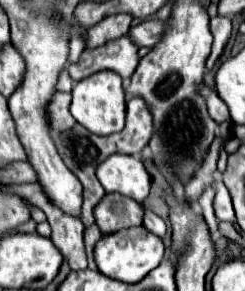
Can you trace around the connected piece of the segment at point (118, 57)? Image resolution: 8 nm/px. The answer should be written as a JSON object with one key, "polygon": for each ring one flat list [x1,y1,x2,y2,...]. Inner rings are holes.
{"polygon":[[121,36,117,40,111,40,103,46,85,50,75,64,67,66,67,72,71,80,83,80,99,70,115,70,123,80,127,80,135,68,137,68,137,50,127,36]]}

